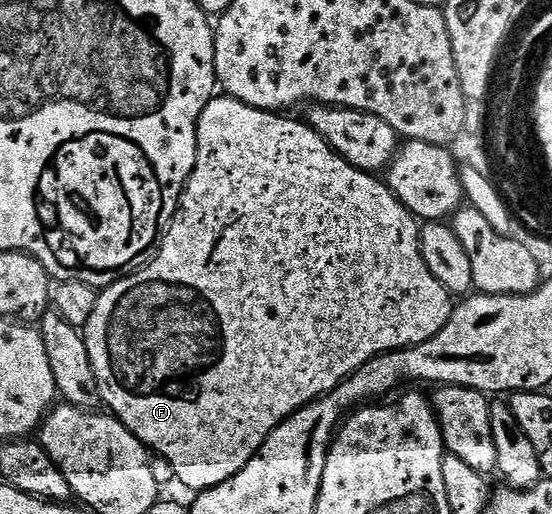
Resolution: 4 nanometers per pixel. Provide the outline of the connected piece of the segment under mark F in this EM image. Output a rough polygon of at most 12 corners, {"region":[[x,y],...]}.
{"region":[[215,96],[84,327],[193,491],[455,302],[390,186]]}

